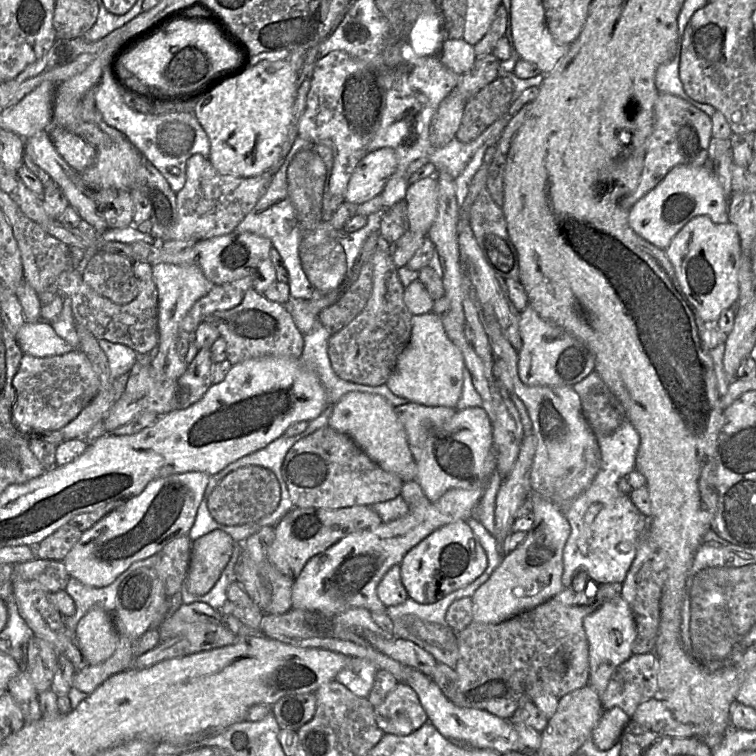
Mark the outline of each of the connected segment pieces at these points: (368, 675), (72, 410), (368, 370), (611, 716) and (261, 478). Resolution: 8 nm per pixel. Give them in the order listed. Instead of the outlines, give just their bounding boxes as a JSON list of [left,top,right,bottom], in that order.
[[335,659,378,698],[12,350,100,434],[328,244,413,384],[591,708,630,751],[207,465,280,526]]

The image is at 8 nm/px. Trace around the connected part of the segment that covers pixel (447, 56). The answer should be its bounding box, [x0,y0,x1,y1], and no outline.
[438,38,476,76]

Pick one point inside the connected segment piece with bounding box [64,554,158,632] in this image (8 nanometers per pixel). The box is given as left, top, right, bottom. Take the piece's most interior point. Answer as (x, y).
(84, 596)

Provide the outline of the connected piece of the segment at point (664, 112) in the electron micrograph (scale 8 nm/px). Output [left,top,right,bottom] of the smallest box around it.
[620,93,713,209]

